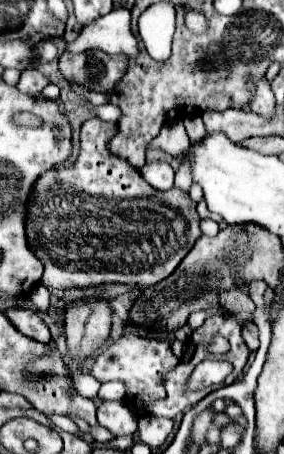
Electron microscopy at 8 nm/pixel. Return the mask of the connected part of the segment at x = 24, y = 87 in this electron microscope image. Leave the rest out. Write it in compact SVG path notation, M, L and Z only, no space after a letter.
M25 70L17 82L17 90L27 96L39 96L49 80L39 70Z

